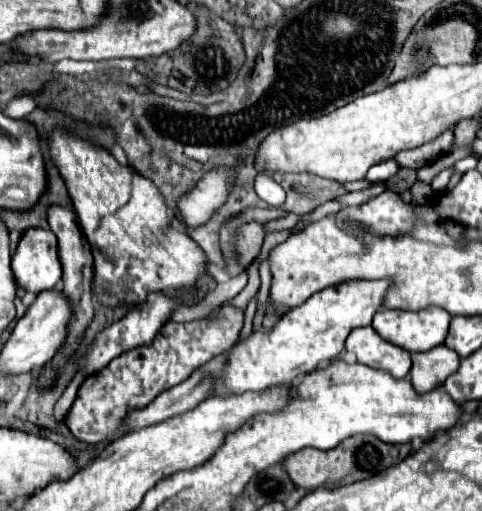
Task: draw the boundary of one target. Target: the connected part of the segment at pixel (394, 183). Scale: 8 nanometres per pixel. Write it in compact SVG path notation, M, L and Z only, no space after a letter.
M402 167L394 177L388 179L388 189L396 191L396 193L402 193L406 189L410 189L416 181L416 171L414 169L408 169L408 167Z

